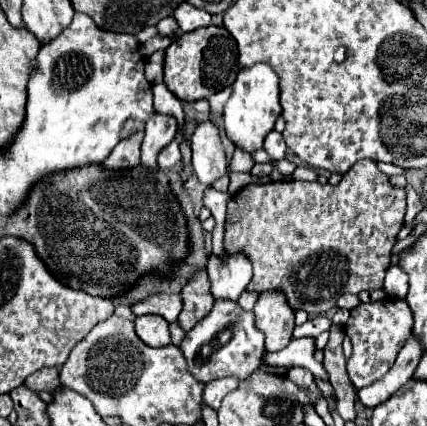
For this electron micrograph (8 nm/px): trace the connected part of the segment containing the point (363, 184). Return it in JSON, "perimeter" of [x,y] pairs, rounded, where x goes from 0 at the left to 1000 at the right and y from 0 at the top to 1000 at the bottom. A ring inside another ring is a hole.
{"perimeter":[[[841,378],[831,383],[799,420],[794,434],[752,434],[742,425],[733,425],[728,434],[719,425],[644,425],[644,430],[625,430],[625,434],[578,434],[569,439],[555,458],[541,462],[536,481],[532,481],[532,523],[527,523],[527,585],[536,594],[550,594],[550,589],[574,589],[583,603],[588,603],[588,617],[593,617],[593,655],[588,664],[578,669],[583,683],[625,683],[625,678],[658,678],[672,702],[677,702],[677,716],[686,725],[710,725],[719,735],[766,735],[770,725],[785,721],[789,702],[808,688],[841,688],[841,683],[855,683],[855,678],[892,678],[897,669],[897,650],[902,650],[902,636],[916,617],[916,585],[925,575],[925,556],[934,547],[934,538],[944,533],[944,505],[948,505],[948,448],[944,444],[925,444],[911,434],[911,415],[897,411],[878,378]]]}

